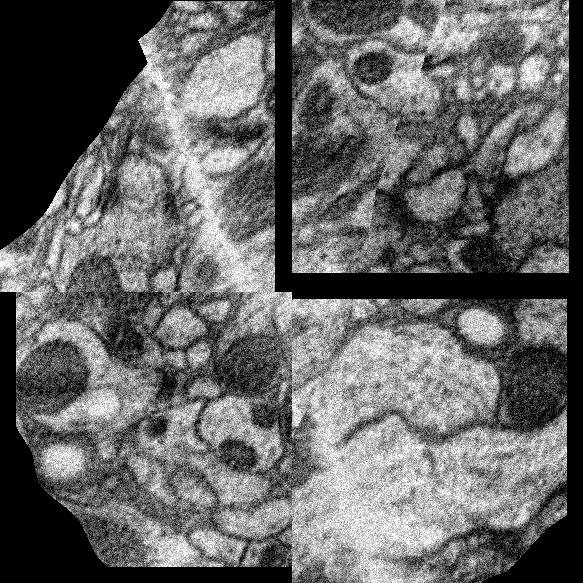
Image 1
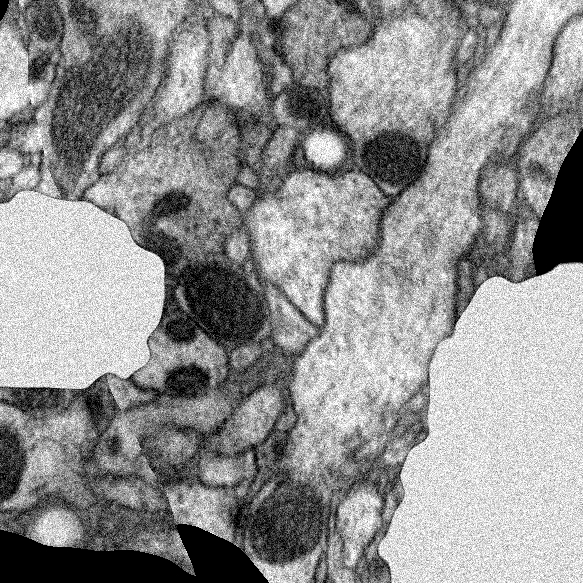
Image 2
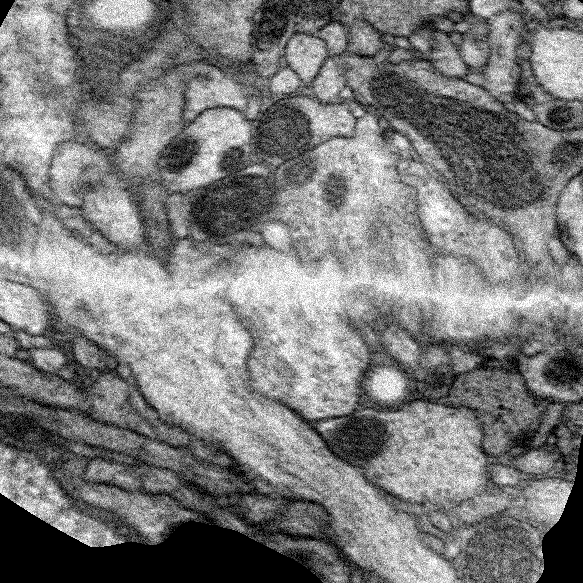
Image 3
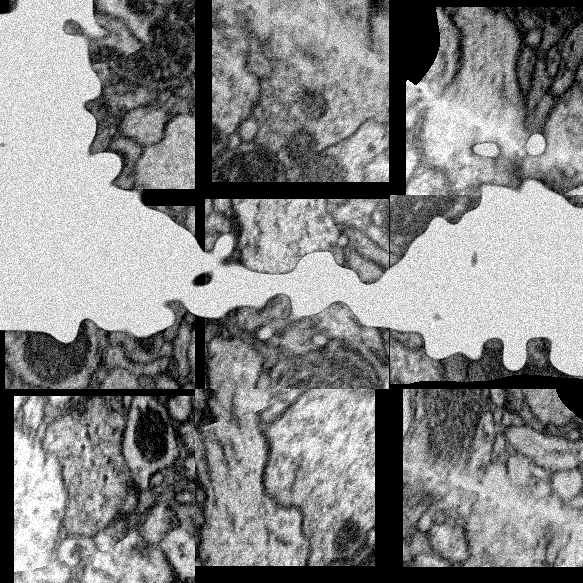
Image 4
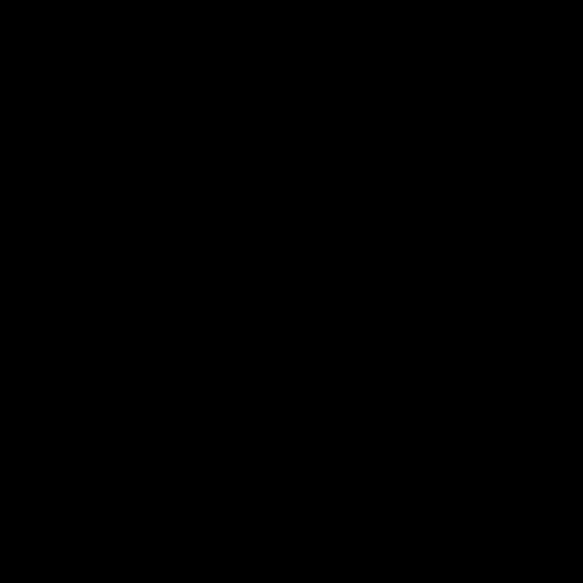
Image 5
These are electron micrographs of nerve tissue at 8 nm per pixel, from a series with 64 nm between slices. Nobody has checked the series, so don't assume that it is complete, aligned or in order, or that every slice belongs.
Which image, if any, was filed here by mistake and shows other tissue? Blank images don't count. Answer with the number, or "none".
none

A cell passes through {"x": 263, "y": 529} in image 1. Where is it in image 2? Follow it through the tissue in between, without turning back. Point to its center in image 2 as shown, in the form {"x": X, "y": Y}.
{"x": 253, "y": 421}

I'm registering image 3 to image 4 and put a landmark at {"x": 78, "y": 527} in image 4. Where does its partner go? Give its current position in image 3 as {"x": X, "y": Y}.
{"x": 453, "y": 392}

